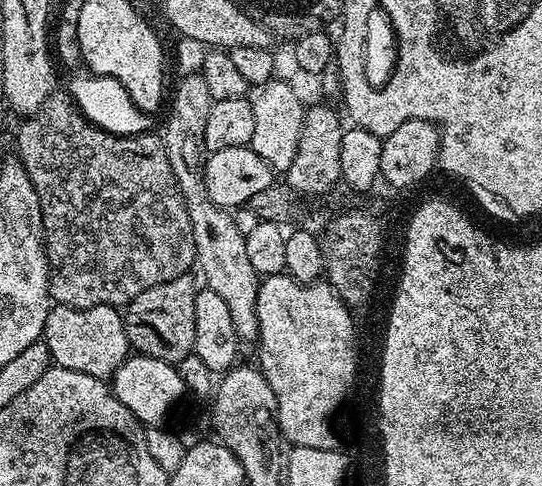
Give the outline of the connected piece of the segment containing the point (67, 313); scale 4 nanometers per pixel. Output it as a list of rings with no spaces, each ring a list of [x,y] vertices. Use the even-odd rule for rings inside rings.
[[[55,304],[46,320],[44,340],[50,360],[57,368],[75,369],[103,379],[113,378],[114,372],[132,353],[123,314],[113,305],[73,309]]]

